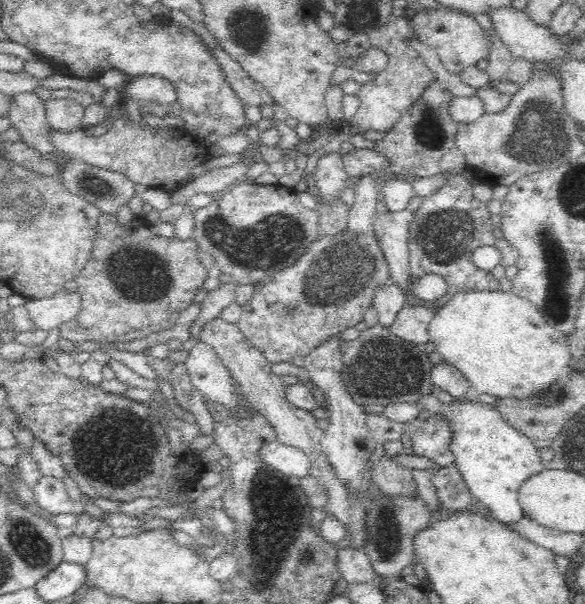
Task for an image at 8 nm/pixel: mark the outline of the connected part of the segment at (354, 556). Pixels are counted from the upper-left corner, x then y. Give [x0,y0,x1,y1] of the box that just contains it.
[338,548,381,587]

